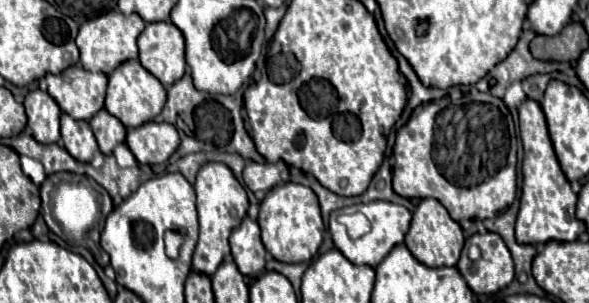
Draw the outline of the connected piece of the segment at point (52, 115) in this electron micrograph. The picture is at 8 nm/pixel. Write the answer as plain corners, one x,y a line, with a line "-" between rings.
41,90
29,92
25,98
27,126
39,144
59,142
59,116
61,110
55,100

